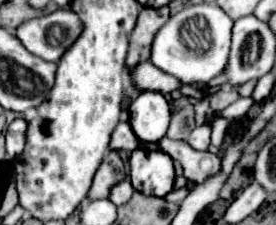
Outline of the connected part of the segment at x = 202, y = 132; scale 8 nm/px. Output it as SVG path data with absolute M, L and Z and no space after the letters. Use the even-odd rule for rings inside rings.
M205 123L191 132L187 142L198 151L206 151L211 143L210 136L211 127Z

